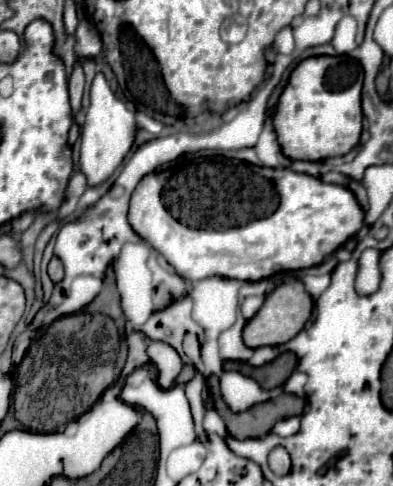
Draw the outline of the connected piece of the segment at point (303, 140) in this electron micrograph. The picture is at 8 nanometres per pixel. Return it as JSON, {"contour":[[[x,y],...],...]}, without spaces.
{"contour":[[[310,57],[292,71],[274,111],[274,131],[288,159],[324,161],[350,153],[362,133],[362,67],[352,57]]]}

